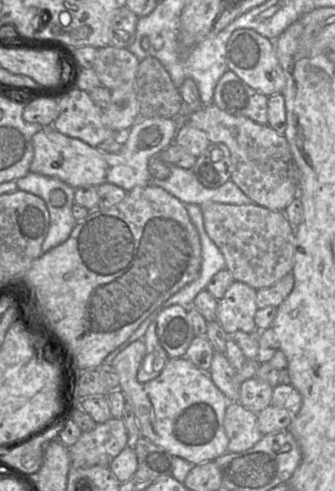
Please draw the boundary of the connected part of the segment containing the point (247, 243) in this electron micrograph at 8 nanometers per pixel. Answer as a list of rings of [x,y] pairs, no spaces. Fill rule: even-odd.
[[[205,203],[202,208],[204,227],[224,255],[226,268],[234,281],[240,281],[255,290],[270,287],[280,281],[286,274],[292,273],[295,252],[295,227],[289,222],[284,212],[273,211],[257,204]]]

